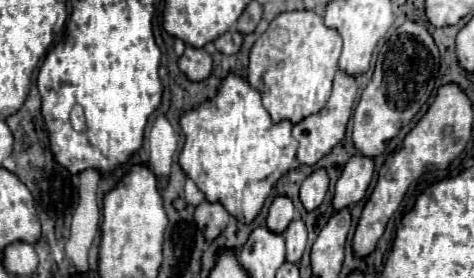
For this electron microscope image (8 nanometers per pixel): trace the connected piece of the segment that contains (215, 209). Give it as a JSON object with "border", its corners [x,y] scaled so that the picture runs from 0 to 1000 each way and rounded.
{"border":[[[428,723],[411,752],[411,802],[420,809],[424,838],[432,845],[432,860],[441,874],[475,824],[475,809],[483,802],[483,788],[487,788],[487,773],[462,730]]]}

